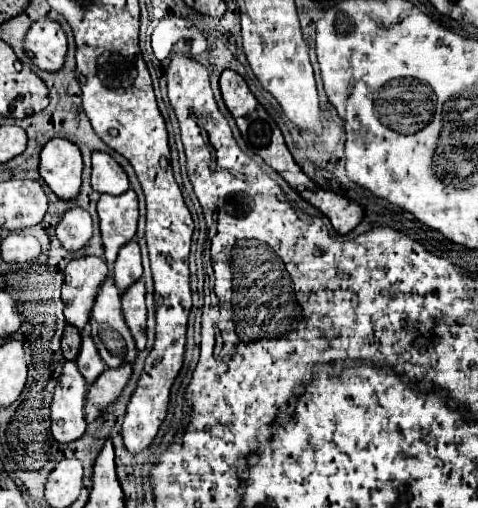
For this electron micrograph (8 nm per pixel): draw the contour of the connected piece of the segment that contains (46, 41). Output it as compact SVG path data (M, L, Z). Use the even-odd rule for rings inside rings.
M40 17L32 23L24 39L26 55L32 55L32 63L42 71L58 71L66 57L66 35L58 21Z

